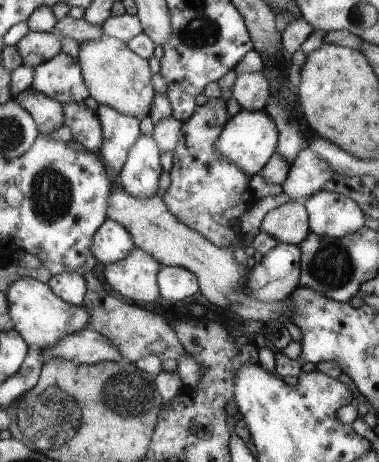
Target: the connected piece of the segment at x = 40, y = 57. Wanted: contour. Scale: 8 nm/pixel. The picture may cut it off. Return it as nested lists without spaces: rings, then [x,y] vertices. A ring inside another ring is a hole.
[[[29,31],[16,44],[23,58],[23,65],[39,67],[63,51],[63,42],[53,32]]]

